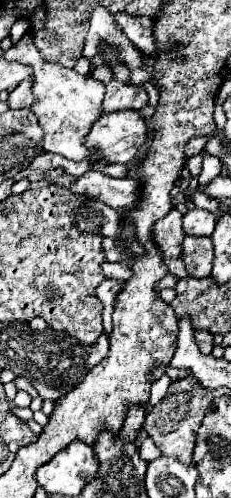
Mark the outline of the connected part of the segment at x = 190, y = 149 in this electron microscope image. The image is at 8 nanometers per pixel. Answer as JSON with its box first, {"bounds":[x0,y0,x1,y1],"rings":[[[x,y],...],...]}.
{"bounds":[185,136,211,160],"rings":[[[199,136],[192,138],[185,147],[185,160],[193,155],[200,154],[211,137]]]}

